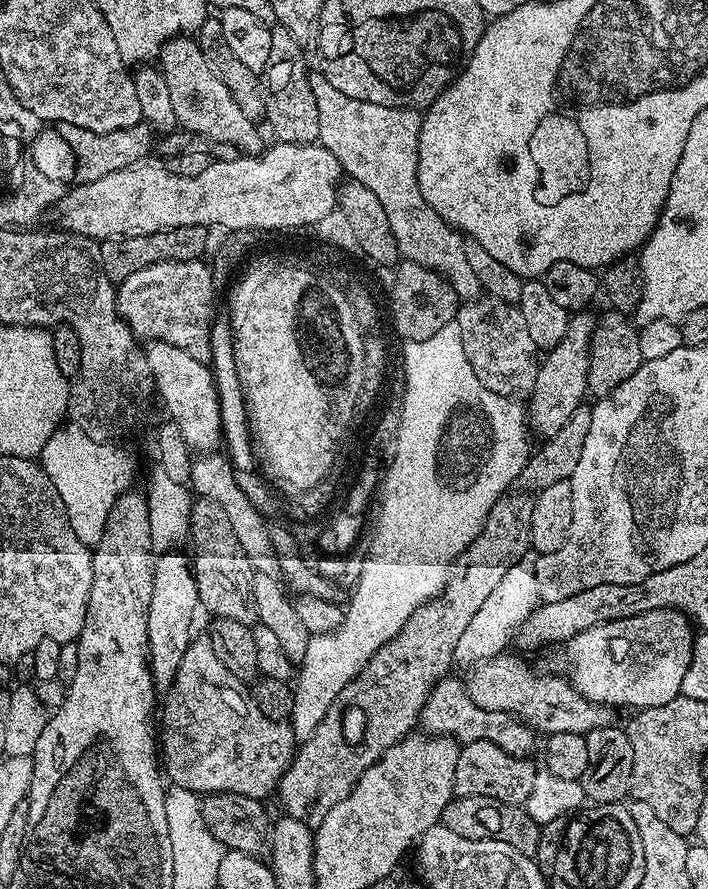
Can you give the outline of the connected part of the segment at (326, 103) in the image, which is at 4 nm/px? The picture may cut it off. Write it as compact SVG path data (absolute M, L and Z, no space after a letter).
M320 70L309 71L308 81L310 90L314 90L314 102L318 102L319 143L338 158L351 179L368 186L382 202L401 257L446 278L461 301L480 299L482 289L466 258L465 237L424 201L418 186L421 113L414 108L378 106L350 98L342 90L334 90Z

